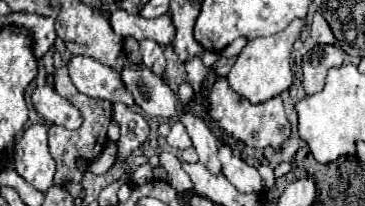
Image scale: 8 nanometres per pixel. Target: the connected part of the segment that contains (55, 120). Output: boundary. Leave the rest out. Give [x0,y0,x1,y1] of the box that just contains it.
[33,85,81,129]

